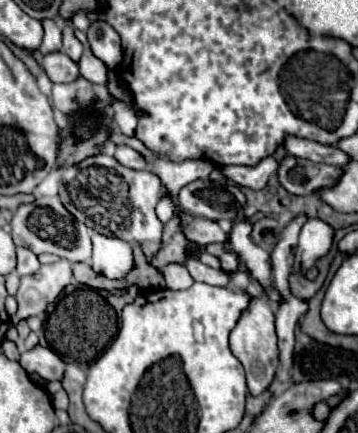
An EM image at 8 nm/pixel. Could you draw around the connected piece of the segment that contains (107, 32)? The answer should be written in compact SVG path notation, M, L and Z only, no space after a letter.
M102 19L94 21L88 27L88 41L98 59L102 59L110 69L118 67L118 63L122 61L122 43L120 35L110 23Z

